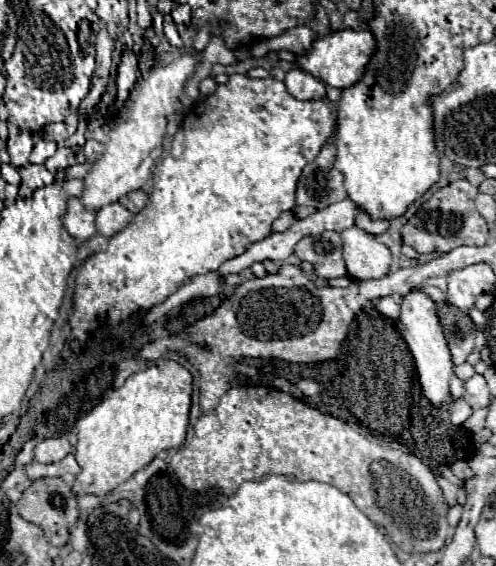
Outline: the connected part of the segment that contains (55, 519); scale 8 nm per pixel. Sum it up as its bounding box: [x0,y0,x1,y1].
[16,478,78,546]

